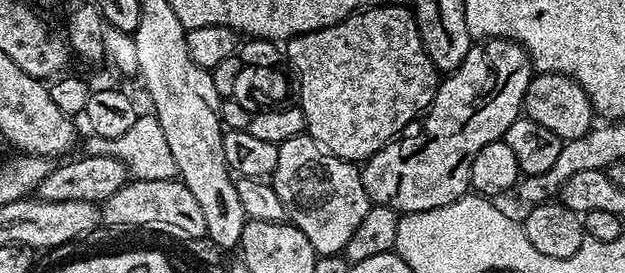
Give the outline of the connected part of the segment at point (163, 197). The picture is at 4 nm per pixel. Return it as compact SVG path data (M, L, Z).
M150 179L149 181L133 180L131 183L114 191L99 206L101 222L108 225L165 225L168 229L177 229L188 237L201 237L206 234L206 219L202 215L202 206L190 187L175 179L163 181Z

